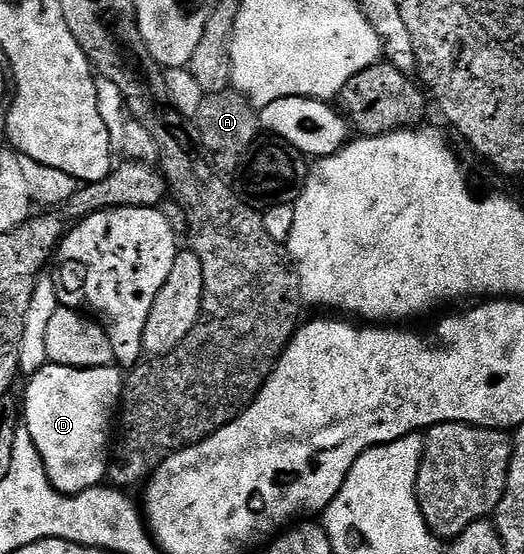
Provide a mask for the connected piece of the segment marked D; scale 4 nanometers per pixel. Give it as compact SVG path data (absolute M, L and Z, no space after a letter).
M44 365L27 381L27 394L21 397L21 421L27 427L47 468L48 479L57 492L84 493L100 488L109 477L109 454L113 449L113 422L123 400L125 373L115 365L105 367L65 367Z

